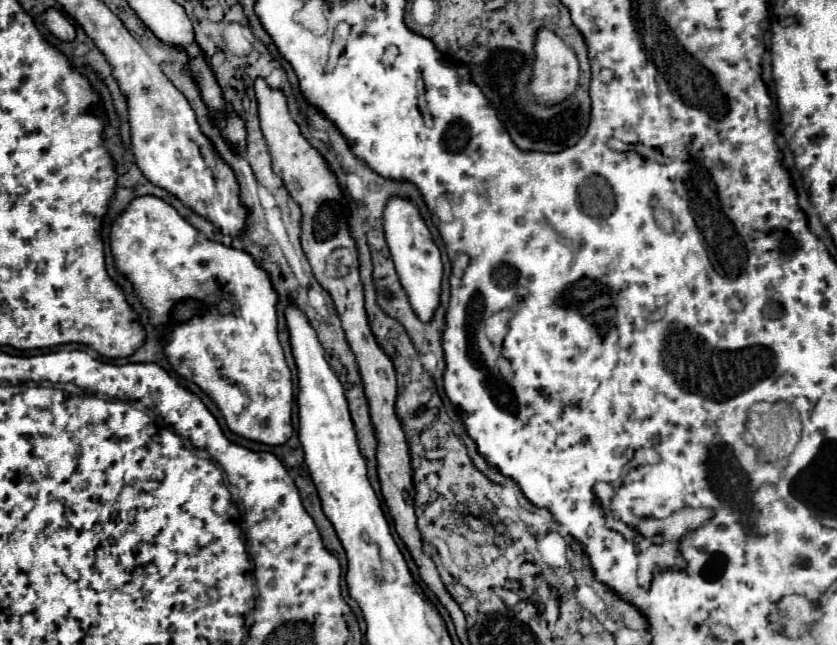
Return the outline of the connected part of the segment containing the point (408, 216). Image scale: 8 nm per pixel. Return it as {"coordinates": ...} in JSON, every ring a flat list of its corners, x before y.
{"coordinates":[[403,198,389,200,383,220,385,220,387,246,391,250,401,286,405,288,415,314,423,322,429,322,435,308,439,306,439,290,441,290,441,278,443,278,443,264,441,264,439,248,433,244,431,232,425,226,425,222,419,216,419,210,413,202,403,200]]}

